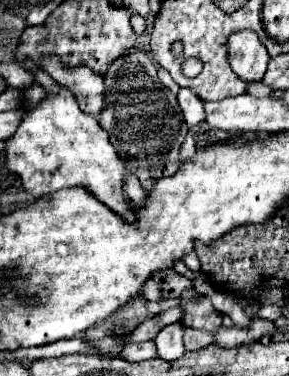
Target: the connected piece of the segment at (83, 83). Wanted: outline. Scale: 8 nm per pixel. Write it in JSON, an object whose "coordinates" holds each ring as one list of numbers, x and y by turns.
{"coordinates":[[53,56,43,58,43,68,55,78,59,86,65,86,67,90,75,94,85,114,91,114,95,118,99,116,99,112,105,106,103,76,91,72,89,68,81,68,81,66,69,70,59,62,59,58,53,58]]}

